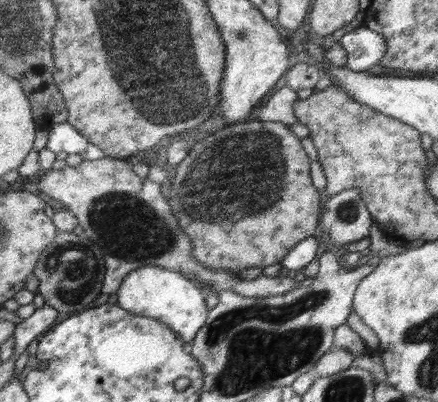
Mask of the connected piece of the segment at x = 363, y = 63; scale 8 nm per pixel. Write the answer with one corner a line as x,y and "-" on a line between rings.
365,26
348,32
339,43
348,52
345,68
354,72
366,71
370,66
380,64
386,54
385,37

